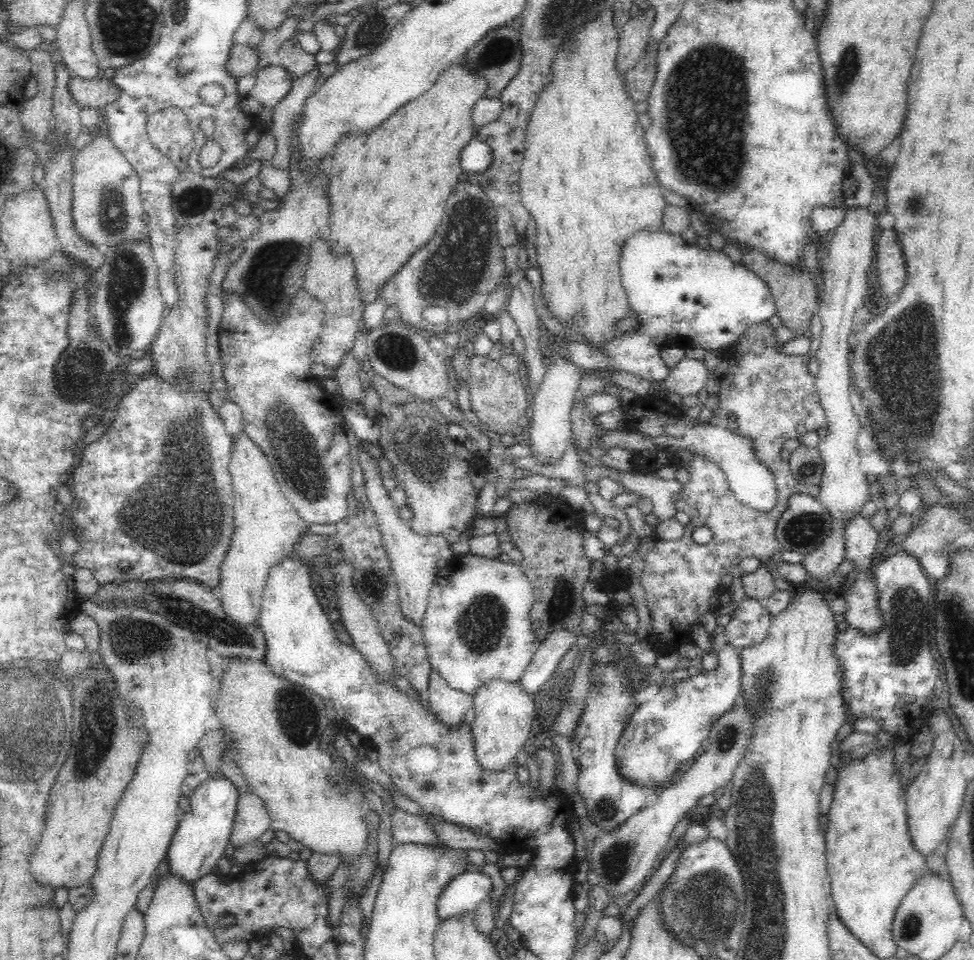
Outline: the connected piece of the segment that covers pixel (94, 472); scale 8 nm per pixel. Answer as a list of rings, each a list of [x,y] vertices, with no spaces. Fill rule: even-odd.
[[[153,370],[152,374],[142,376],[130,390],[122,384],[118,398],[116,398],[116,406],[114,406],[116,411],[115,419],[99,440],[86,446],[80,464],[76,465],[70,474],[72,480],[75,481],[72,482],[75,503],[67,514],[72,515],[73,518],[68,518],[67,521],[69,522],[70,530],[72,526],[82,528],[82,536],[77,538],[78,542],[80,542],[79,551],[71,557],[70,563],[75,567],[91,570],[99,585],[107,584],[110,580],[124,578],[139,578],[140,580],[188,579],[215,590],[219,586],[220,564],[224,560],[226,552],[228,552],[234,533],[234,490],[229,470],[231,444],[233,442],[226,429],[224,429],[221,417],[210,405],[208,397],[194,395],[194,393],[188,391],[188,383],[180,381],[177,385],[170,385],[170,383],[160,378],[160,375],[156,375]],[[120,562],[128,562],[128,568],[121,568]]]

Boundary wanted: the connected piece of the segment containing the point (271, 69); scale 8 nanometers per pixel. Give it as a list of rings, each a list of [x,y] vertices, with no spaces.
[[[268,65],[255,74],[255,84],[248,96],[262,107],[273,108],[290,90],[292,75],[282,66]]]

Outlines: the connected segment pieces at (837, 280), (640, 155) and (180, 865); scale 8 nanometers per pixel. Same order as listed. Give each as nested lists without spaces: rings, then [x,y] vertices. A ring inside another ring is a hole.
[[[851,207],[844,220],[830,235],[828,260],[821,266],[821,276],[825,284],[822,302],[819,304],[819,315],[823,324],[821,344],[815,353],[808,353],[808,356],[819,360],[819,371],[815,375],[814,384],[826,417],[826,435],[817,445],[823,464],[818,500],[830,511],[834,526],[827,538],[818,543],[819,547],[816,547],[814,552],[802,557],[800,563],[809,577],[797,585],[802,590],[819,590],[821,593],[829,591],[829,588],[826,588],[829,576],[846,559],[845,517],[860,513],[864,503],[869,500],[870,488],[867,476],[860,471],[861,456],[856,442],[856,436],[862,431],[862,424],[854,413],[848,397],[851,387],[849,353],[852,348],[848,346],[846,339],[852,332],[852,318],[856,310],[862,307],[867,296],[866,270],[874,254],[874,216],[869,209]]]
[[[606,10],[596,20],[584,23],[578,32],[566,40],[566,44],[560,48],[560,54],[554,59],[551,70],[554,70],[554,80],[544,87],[538,97],[538,104],[532,112],[532,118],[527,124],[525,138],[525,155],[521,166],[519,178],[519,189],[521,192],[522,205],[528,210],[532,220],[536,224],[536,237],[533,238],[535,247],[532,253],[532,263],[538,268],[541,274],[541,291],[547,304],[547,309],[552,312],[555,318],[566,327],[571,327],[584,337],[584,342],[594,349],[601,351],[606,343],[620,335],[618,322],[626,319],[631,311],[629,298],[625,294],[625,288],[619,273],[619,260],[621,259],[622,248],[626,246],[626,239],[638,231],[662,231],[663,216],[667,206],[664,190],[661,188],[655,175],[650,153],[644,142],[645,132],[640,127],[639,117],[635,110],[635,101],[626,95],[622,74],[616,71],[616,56],[619,48],[619,31],[614,27],[612,10]],[[576,315],[582,317],[582,322],[575,324],[573,320]]]
[[[222,774],[204,778],[189,797],[191,811],[179,816],[179,824],[165,855],[168,873],[193,886],[203,876],[217,869],[218,861],[224,857],[226,844],[229,843],[238,797],[236,786]]]

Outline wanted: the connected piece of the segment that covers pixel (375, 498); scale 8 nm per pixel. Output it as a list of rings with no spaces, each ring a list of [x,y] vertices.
[[[360,454],[360,466],[364,471],[364,492],[368,498],[369,506],[374,515],[378,517],[378,525],[382,529],[383,545],[391,562],[393,575],[397,580],[398,599],[400,610],[404,618],[414,625],[422,624],[434,582],[437,580],[437,572],[444,567],[452,557],[452,547],[442,535],[422,536],[415,534],[408,522],[398,517],[397,507],[388,499],[388,492],[381,484],[381,475],[377,470],[377,461],[370,458],[370,454]]]

